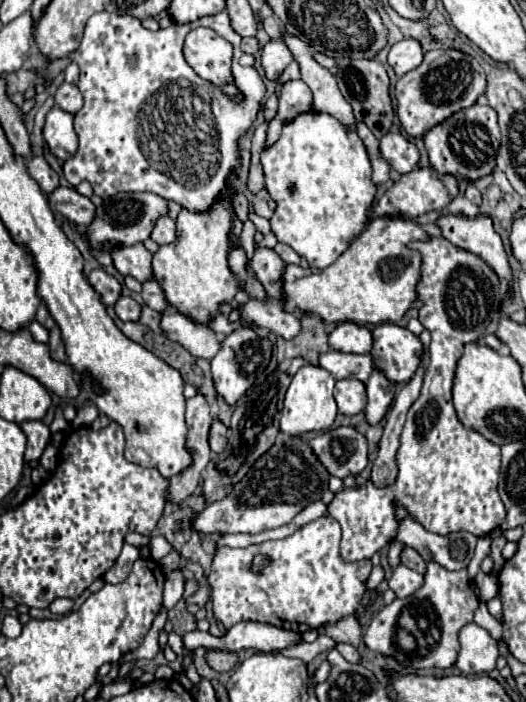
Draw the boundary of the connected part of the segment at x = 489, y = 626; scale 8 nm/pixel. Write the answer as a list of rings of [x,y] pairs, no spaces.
[[[481,601],[479,603],[479,609],[475,611],[475,623],[483,629],[489,631],[489,635],[495,639],[495,641],[501,641],[501,623],[487,611],[487,603]]]

